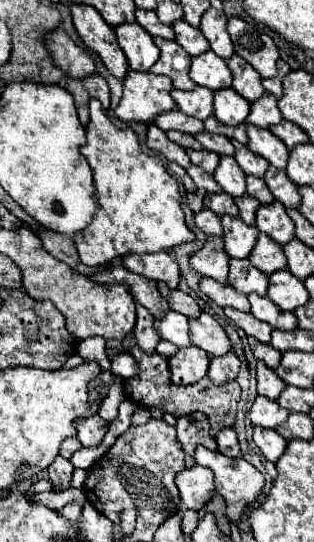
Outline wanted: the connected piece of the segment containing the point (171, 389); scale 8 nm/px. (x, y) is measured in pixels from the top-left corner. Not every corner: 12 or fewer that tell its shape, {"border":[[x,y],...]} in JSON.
{"border":[[130,354],[140,370],[126,398],[176,418],[202,412],[210,436],[234,426],[240,386],[170,382],[168,358]]}

